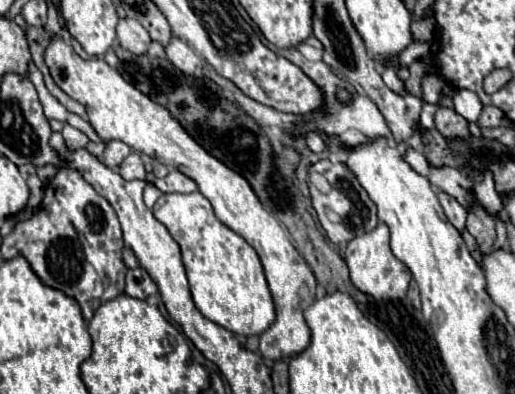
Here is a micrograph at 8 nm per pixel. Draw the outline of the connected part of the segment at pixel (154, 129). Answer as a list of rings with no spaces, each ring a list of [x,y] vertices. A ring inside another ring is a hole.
[[[54,36],[50,46],[46,48],[46,66],[54,82],[74,100],[82,102],[88,110],[88,120],[96,134],[104,140],[120,140],[134,148],[138,154],[150,156],[164,166],[176,168],[188,178],[192,178],[202,196],[206,196],[214,208],[214,214],[220,222],[240,234],[260,256],[264,266],[264,274],[274,298],[276,320],[272,326],[260,336],[260,354],[266,360],[288,360],[296,356],[310,344],[310,328],[302,316],[302,312],[314,302],[316,278],[298,250],[292,246],[286,228],[264,208],[264,204],[254,194],[250,182],[238,172],[230,170],[218,158],[214,158],[206,148],[202,148],[184,128],[172,118],[172,114],[152,102],[146,94],[128,84],[114,68],[110,68],[104,60],[84,60],[80,58],[72,46],[68,46],[62,38]]]

